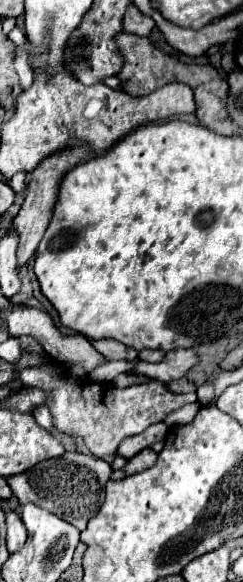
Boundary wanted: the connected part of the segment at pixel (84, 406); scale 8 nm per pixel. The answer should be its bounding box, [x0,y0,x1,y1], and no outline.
[20,357,198,457]

